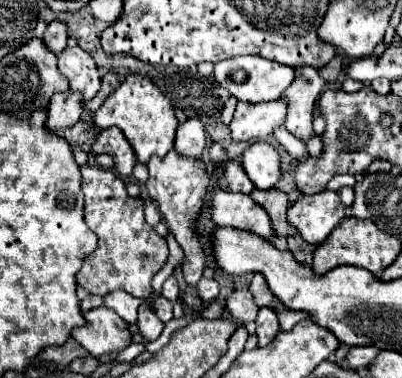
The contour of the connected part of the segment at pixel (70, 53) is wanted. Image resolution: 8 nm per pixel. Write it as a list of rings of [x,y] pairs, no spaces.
[[[69,45],[59,53],[59,69],[69,79],[71,89],[81,89],[85,101],[95,97],[101,85],[93,57],[79,45]]]

